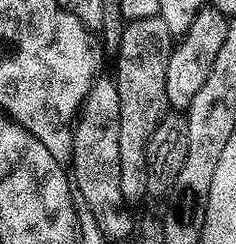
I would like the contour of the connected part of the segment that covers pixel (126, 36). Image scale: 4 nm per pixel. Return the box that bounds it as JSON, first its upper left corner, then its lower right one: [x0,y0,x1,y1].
[113,16,173,202]

